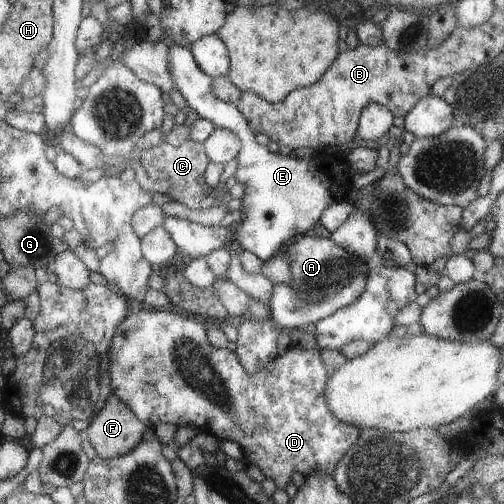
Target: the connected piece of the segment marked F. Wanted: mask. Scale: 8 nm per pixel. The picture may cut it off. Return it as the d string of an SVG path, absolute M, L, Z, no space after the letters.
M109 394L83 431L96 456L107 460L133 450L141 441L145 426L121 400Z

